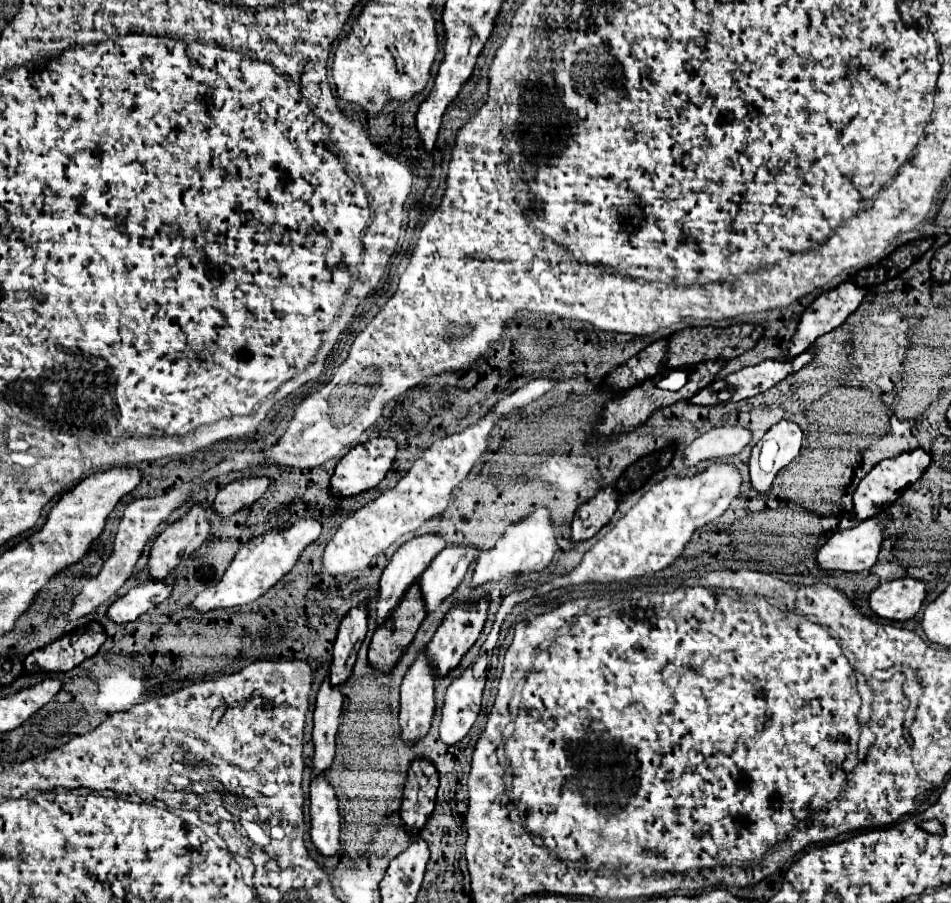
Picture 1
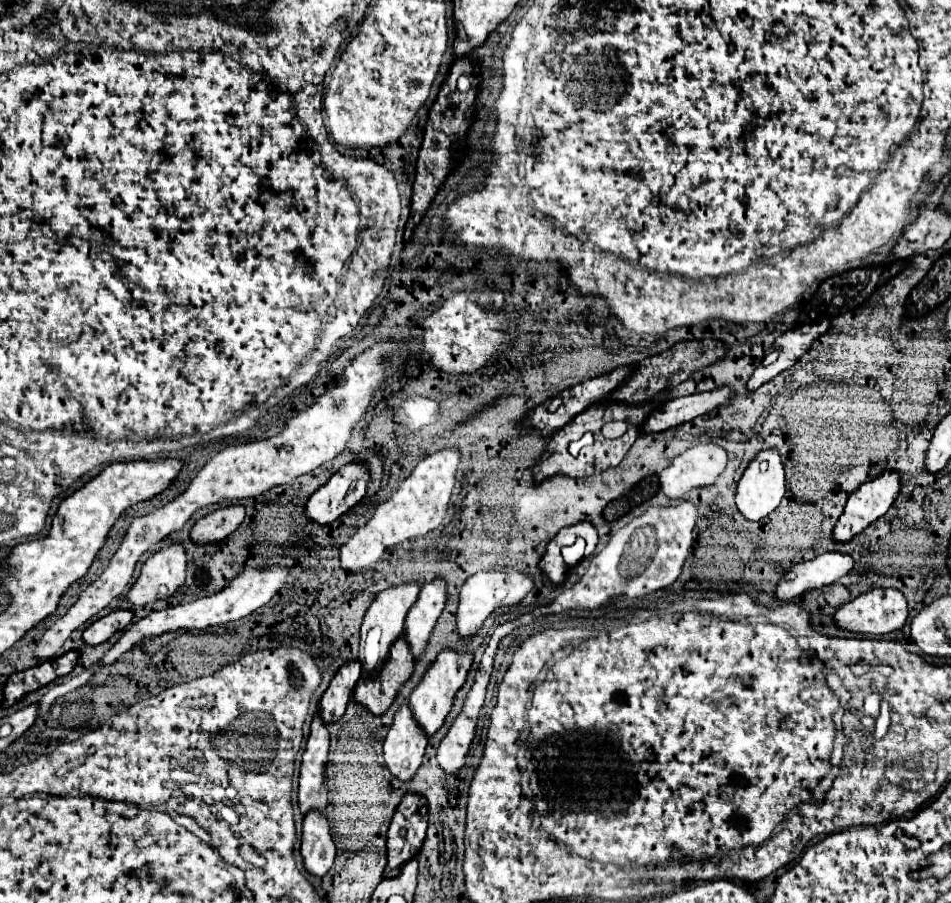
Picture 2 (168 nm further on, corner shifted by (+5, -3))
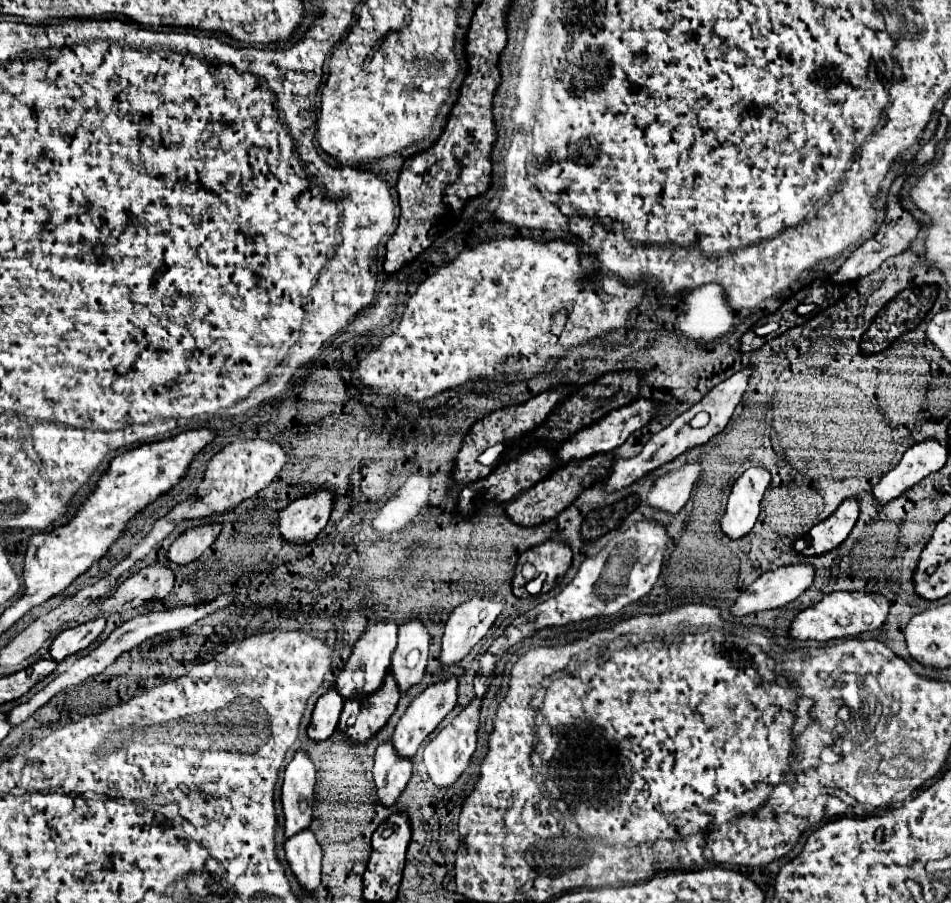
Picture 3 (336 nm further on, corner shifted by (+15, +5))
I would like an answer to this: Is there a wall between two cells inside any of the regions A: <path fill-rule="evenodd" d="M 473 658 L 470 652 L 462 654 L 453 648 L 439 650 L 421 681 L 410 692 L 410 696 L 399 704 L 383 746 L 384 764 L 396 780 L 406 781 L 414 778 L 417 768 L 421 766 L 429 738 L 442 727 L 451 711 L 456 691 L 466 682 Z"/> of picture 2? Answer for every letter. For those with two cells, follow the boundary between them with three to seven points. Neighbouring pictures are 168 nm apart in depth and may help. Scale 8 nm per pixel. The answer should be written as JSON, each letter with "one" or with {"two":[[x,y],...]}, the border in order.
{"A":{"two":[[407,699],[411,715],[428,738]]}}

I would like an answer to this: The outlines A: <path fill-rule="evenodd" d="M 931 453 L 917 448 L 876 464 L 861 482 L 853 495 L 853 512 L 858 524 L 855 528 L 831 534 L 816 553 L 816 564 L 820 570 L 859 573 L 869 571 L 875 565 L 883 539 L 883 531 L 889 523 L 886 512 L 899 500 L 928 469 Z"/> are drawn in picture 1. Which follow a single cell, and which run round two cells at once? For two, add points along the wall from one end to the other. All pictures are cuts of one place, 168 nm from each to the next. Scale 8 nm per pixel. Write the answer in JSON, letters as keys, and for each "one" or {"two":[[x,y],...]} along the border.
{"A":{"two":[[885,513],[881,512],[877,516],[866,518],[858,523]]}}

